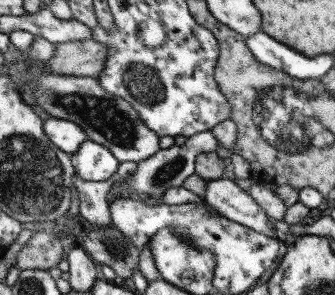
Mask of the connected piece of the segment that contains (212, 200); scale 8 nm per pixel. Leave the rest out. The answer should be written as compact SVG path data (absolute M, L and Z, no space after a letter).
M228 179L206 181L204 203L232 222L268 237L277 238L277 232L269 226L269 217L254 200Z

